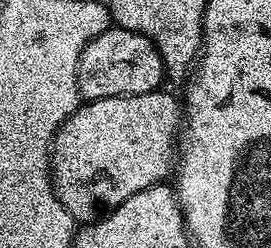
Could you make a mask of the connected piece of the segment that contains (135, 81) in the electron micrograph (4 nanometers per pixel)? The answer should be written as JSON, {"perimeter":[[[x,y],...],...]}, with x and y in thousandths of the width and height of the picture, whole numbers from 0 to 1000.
{"perimeter":[[[417,101],[317,177],[280,278],[280,347],[310,403],[461,395],[483,379],[550,379],[613,331],[609,258],[561,161],[509,129]]]}

